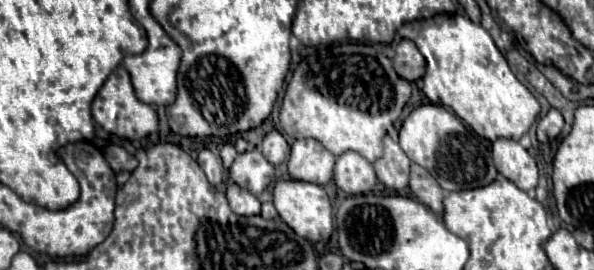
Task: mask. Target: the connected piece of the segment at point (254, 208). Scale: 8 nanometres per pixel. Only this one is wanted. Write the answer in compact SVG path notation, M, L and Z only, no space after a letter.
M230 183L226 189L226 197L228 197L228 203L230 203L234 213L238 213L238 215L260 215L260 201L248 189L242 189L236 183Z

